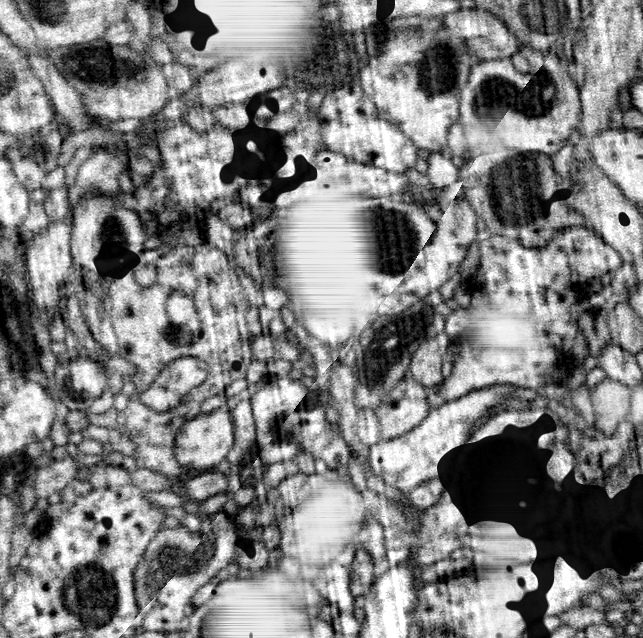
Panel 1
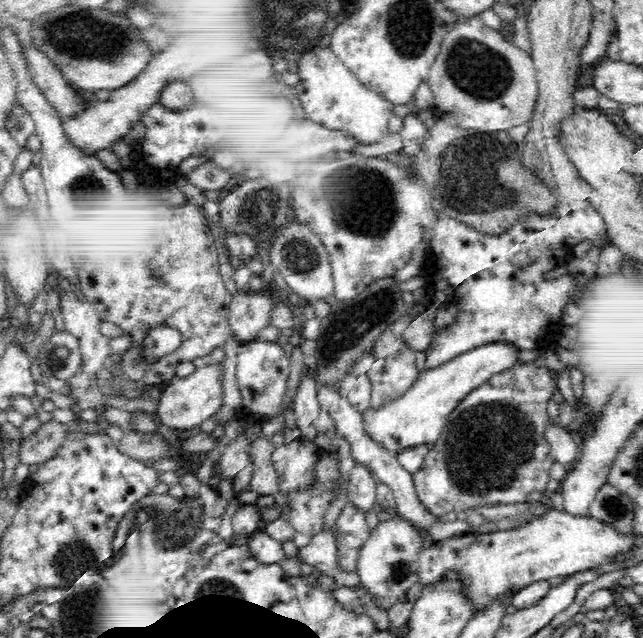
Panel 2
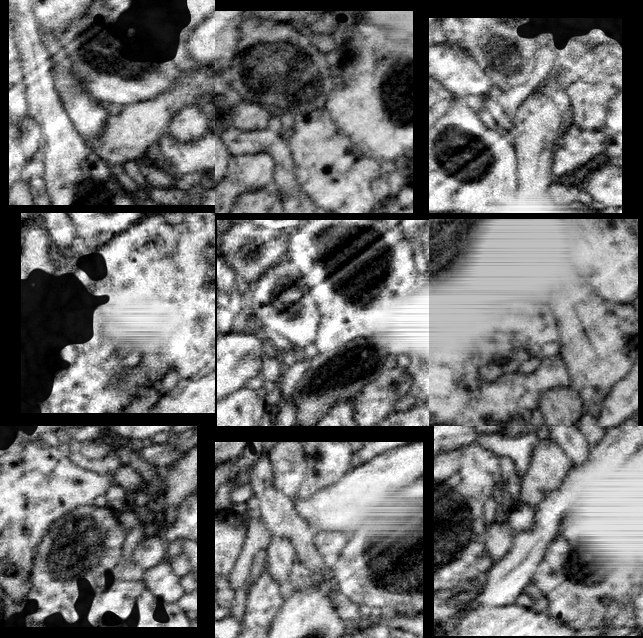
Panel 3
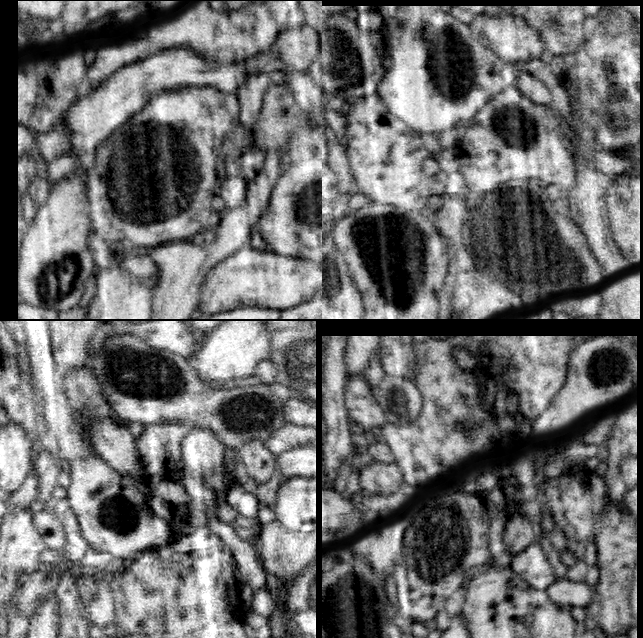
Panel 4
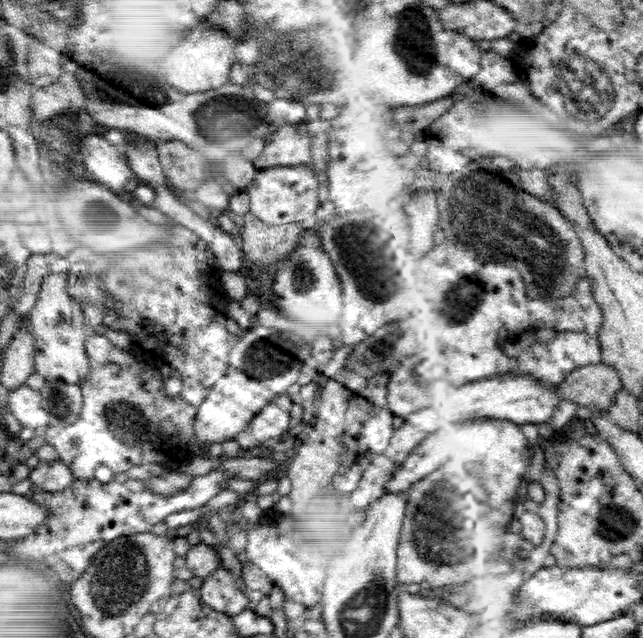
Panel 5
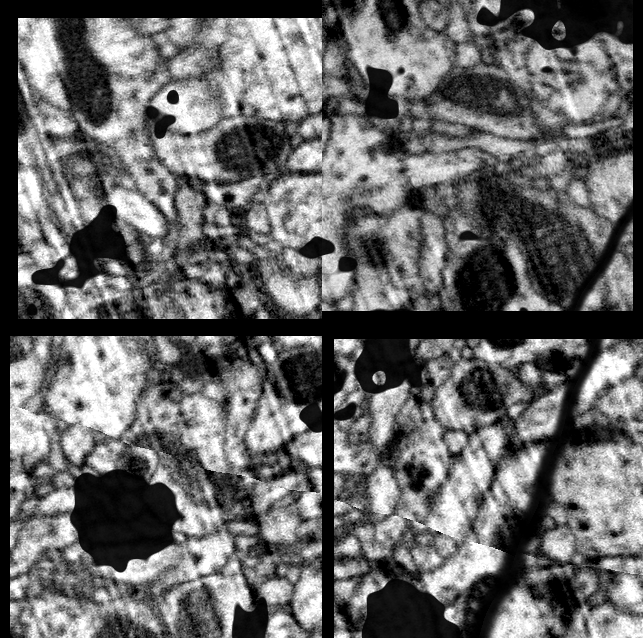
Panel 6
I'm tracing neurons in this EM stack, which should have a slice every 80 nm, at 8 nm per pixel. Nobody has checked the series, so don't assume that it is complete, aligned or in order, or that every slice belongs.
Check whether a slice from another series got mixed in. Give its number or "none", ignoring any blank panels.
none

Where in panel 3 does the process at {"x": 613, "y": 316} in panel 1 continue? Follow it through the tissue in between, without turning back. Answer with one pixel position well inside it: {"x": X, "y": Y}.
{"x": 562, "y": 409}

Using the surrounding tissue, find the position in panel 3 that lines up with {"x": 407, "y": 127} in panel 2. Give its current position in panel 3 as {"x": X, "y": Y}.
{"x": 388, "y": 196}

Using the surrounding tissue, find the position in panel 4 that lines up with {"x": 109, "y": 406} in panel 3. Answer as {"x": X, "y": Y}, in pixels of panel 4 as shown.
{"x": 456, "y": 451}

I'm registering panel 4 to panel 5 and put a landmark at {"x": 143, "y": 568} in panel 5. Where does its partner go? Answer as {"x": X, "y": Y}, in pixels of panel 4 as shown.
{"x": 456, "y": 531}

